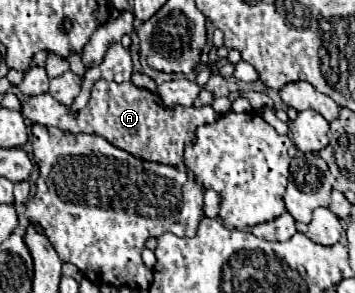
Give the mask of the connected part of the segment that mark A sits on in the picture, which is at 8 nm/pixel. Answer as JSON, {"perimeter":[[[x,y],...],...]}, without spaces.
{"perimeter":[[[105,79],[95,81],[87,107],[77,115],[71,115],[69,109],[57,103],[49,93],[29,97],[21,107],[21,113],[31,123],[53,125],[69,133],[95,133],[95,135],[105,137],[111,145],[123,151],[129,151],[141,159],[167,163],[175,167],[181,167],[183,163],[185,145],[195,141],[195,127],[215,123],[217,119],[217,113],[213,111],[211,105],[167,107],[159,99],[157,93],[151,93],[147,89],[137,89],[131,81],[115,83],[115,81],[105,81]]]}

